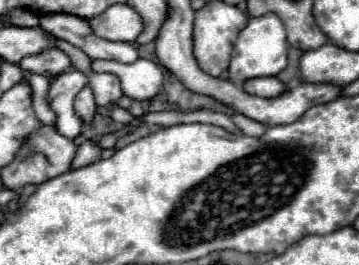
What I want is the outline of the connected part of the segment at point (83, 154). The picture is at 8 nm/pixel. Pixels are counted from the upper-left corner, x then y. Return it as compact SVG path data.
M85 141L77 149L77 155L73 159L73 169L79 169L79 167L91 165L91 163L97 163L99 159L101 159L101 147L95 141Z

